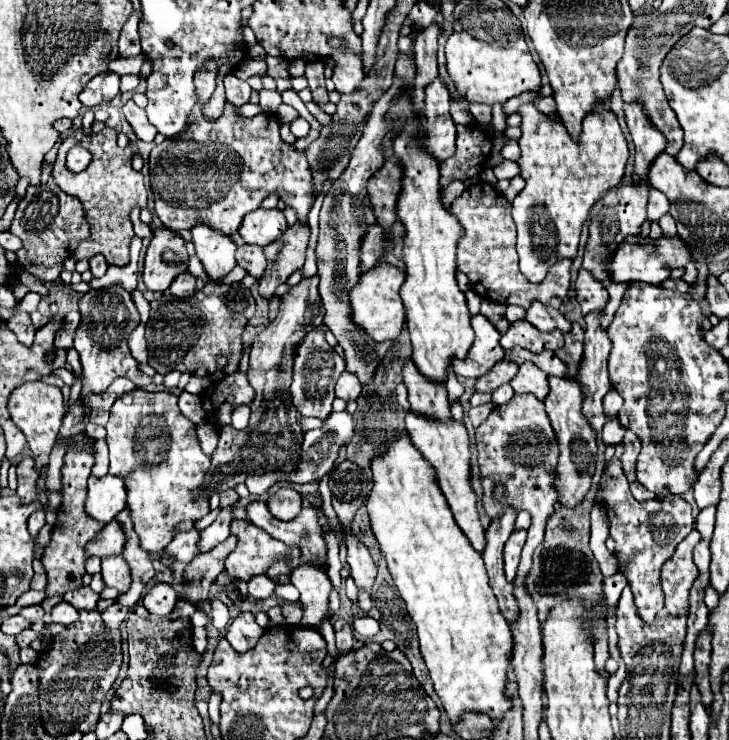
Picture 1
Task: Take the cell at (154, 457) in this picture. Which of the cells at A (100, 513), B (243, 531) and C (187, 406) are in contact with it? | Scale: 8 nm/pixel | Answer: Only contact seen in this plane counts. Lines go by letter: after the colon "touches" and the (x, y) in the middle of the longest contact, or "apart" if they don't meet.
A: touches (123, 485)
B: apart
C: touches (182, 413)

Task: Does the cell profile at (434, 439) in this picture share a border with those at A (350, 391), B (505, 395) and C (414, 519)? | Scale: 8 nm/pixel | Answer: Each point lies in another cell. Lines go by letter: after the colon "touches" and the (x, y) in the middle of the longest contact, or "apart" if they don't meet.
A: apart
B: apart
C: touches (442, 491)

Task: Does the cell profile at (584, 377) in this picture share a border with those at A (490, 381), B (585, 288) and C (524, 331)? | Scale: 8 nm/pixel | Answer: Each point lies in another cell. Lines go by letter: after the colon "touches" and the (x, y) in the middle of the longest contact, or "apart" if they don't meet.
A: apart
B: touches (592, 311)
C: apart

